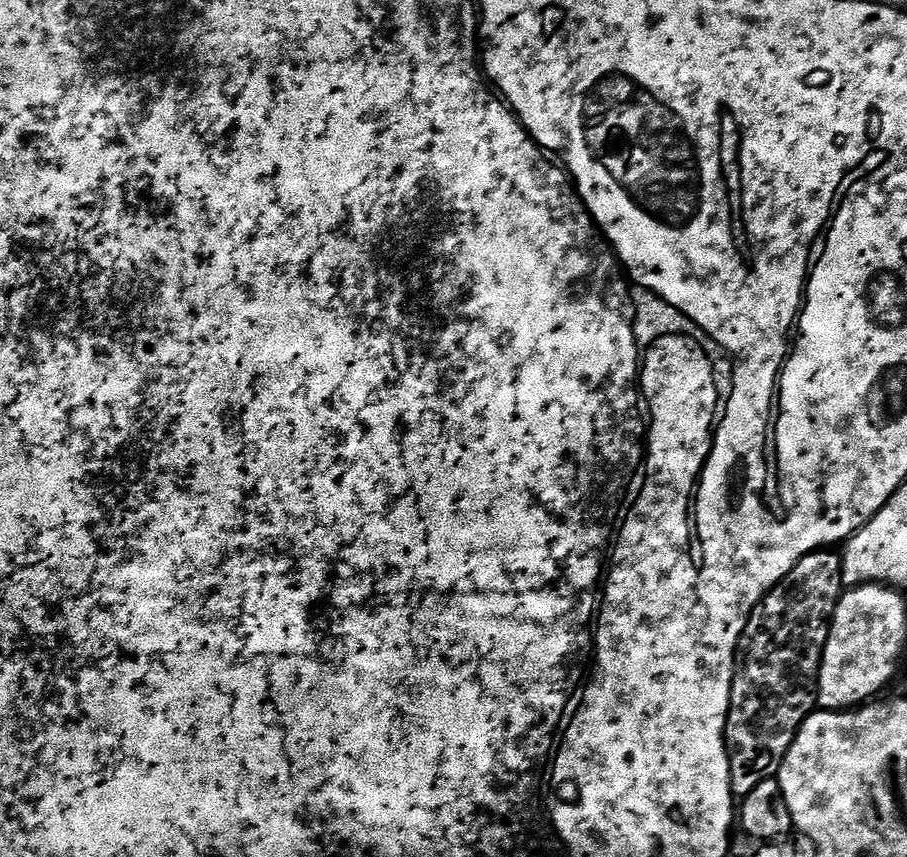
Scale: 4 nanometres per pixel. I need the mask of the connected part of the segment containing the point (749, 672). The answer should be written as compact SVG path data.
M836 550L812 552L800 559L798 566L794 566L794 570L790 570L790 574L786 574L780 584L774 585L750 614L742 637L746 647L739 657L732 679L730 710L724 727L733 797L746 797L750 790L754 790L754 786L758 786L758 782L779 777L782 762L802 722L809 714L817 711L816 694L824 643L830 634L832 615L844 587L841 553Z

